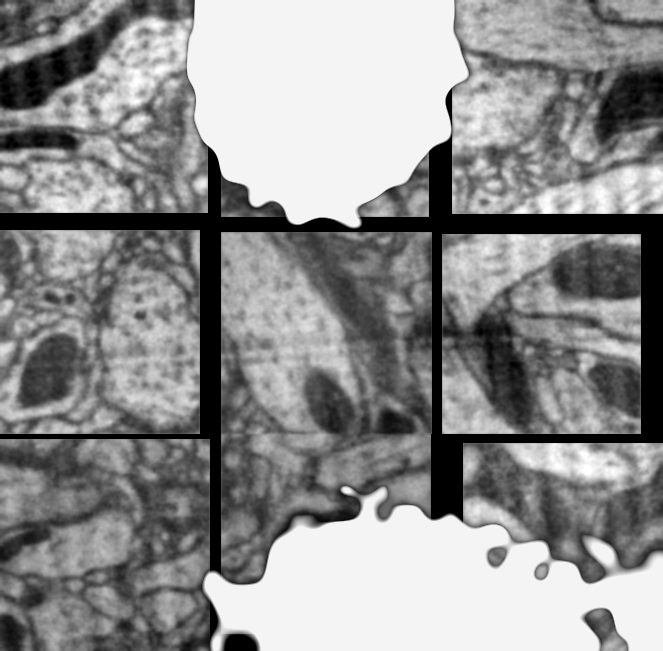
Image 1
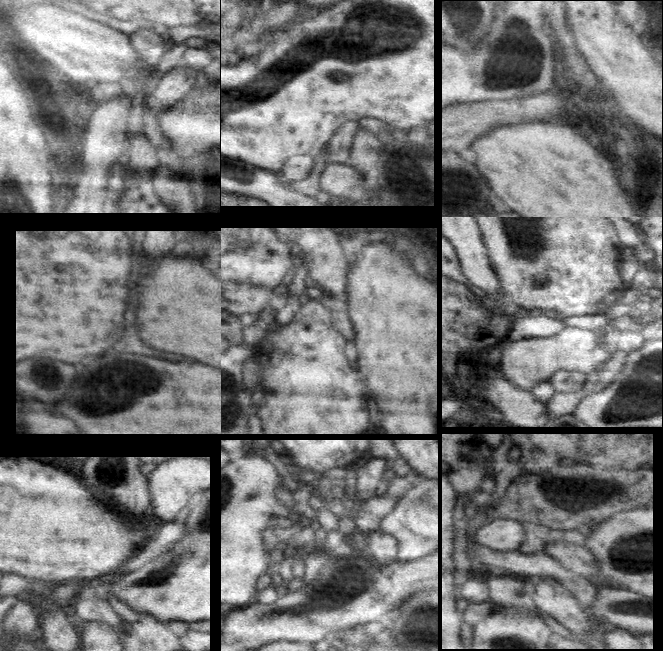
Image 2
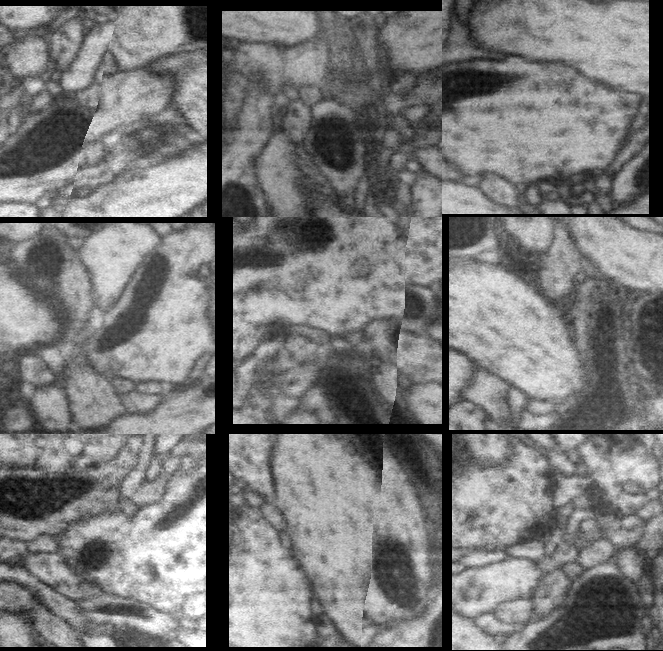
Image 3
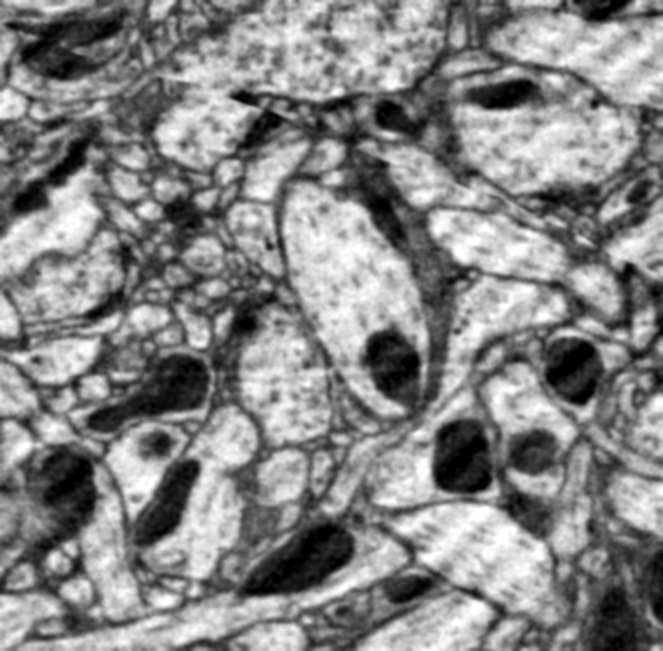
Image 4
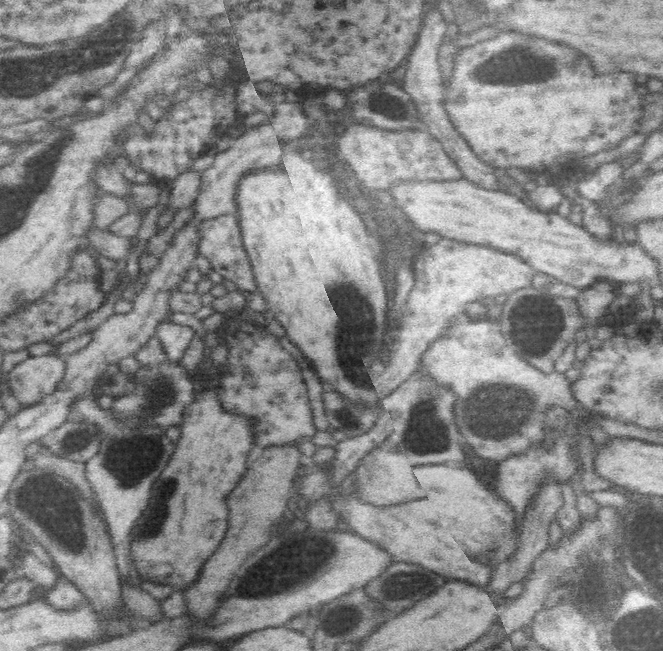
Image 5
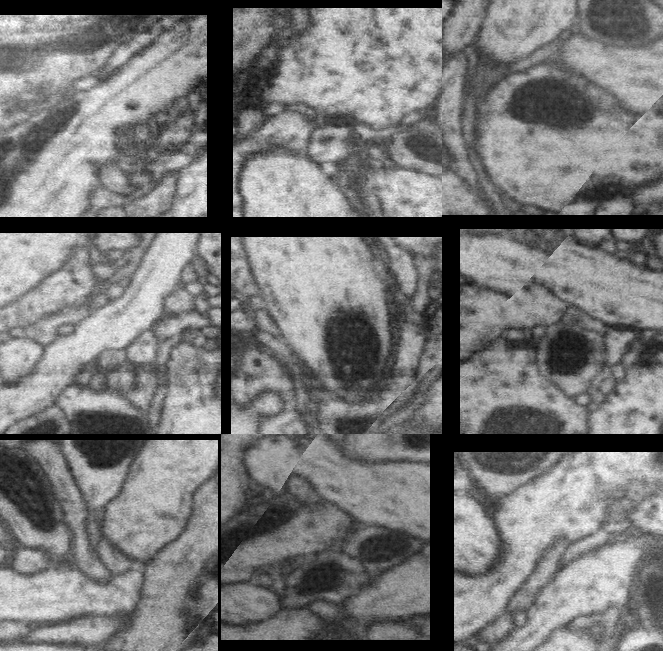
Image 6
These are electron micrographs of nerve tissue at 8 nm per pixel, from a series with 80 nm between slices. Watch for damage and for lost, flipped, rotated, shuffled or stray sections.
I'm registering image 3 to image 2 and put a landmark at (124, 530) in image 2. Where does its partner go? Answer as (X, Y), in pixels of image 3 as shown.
(65, 301)

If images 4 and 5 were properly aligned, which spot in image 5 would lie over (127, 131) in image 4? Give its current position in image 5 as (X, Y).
(88, 147)

